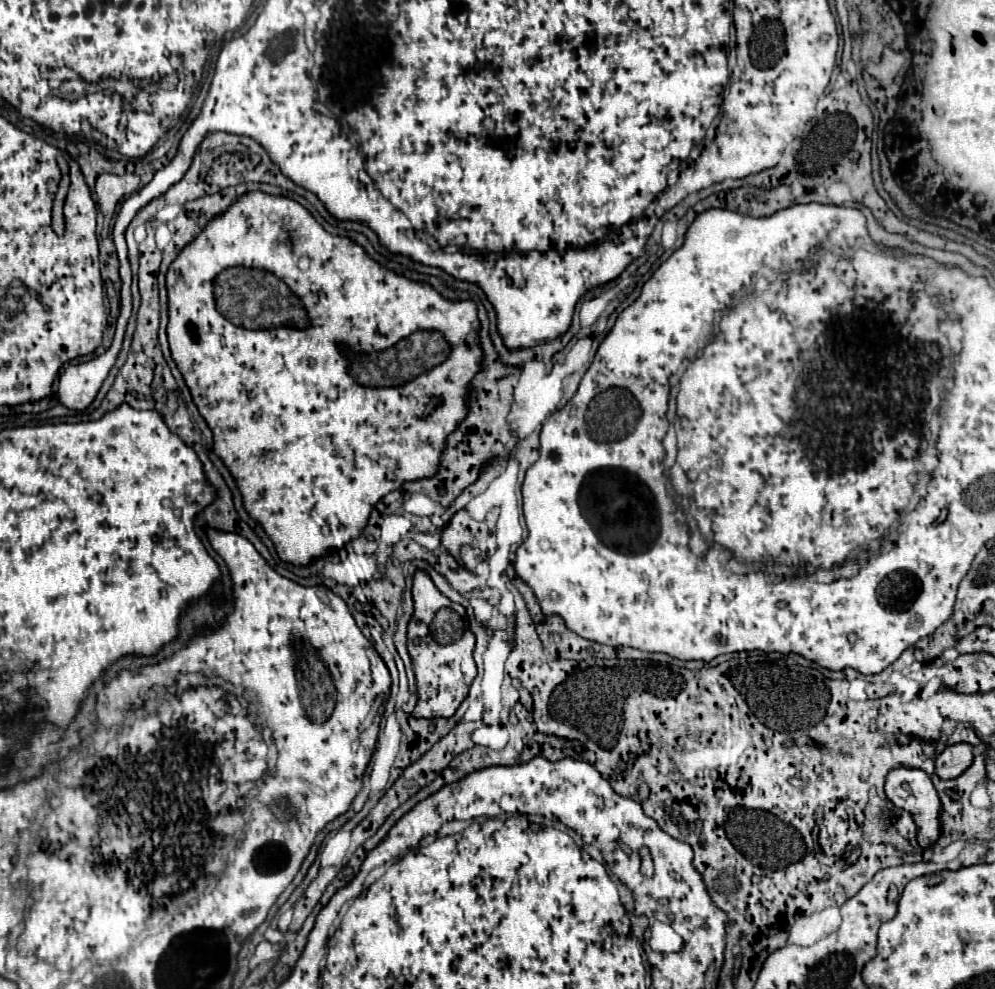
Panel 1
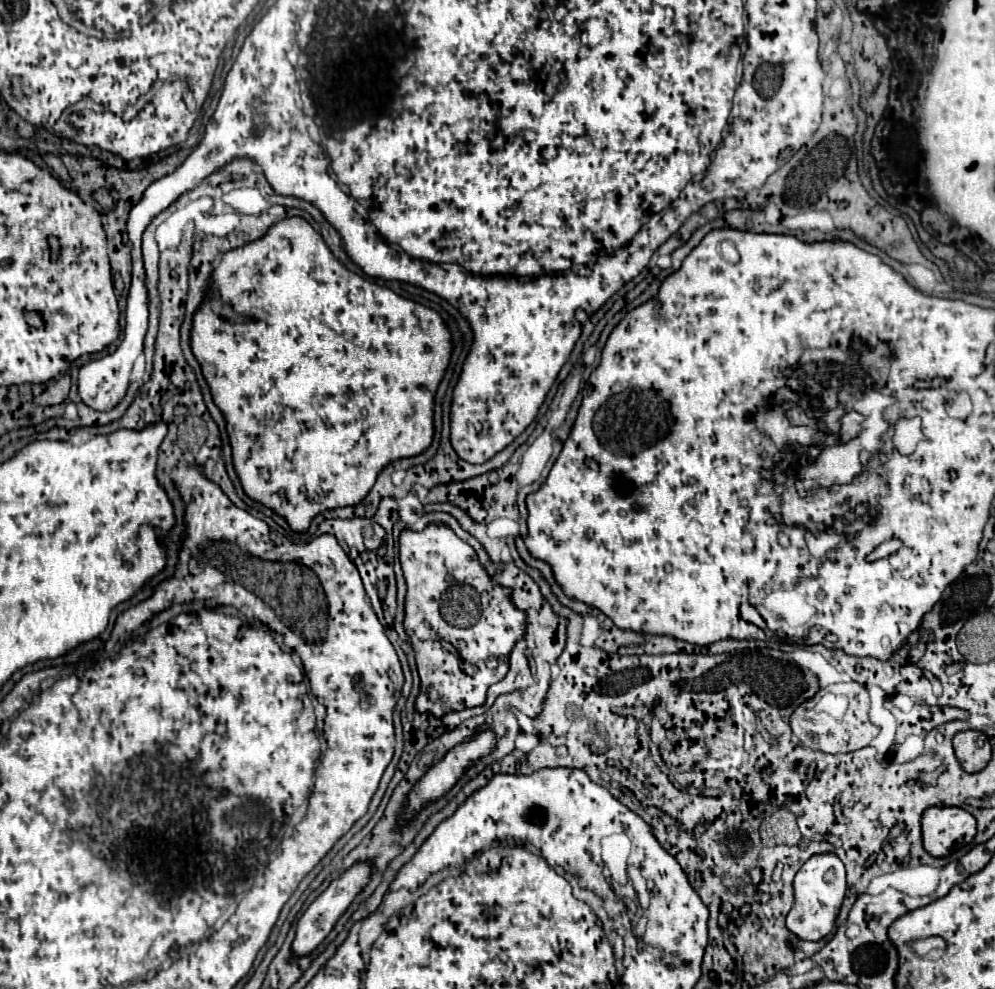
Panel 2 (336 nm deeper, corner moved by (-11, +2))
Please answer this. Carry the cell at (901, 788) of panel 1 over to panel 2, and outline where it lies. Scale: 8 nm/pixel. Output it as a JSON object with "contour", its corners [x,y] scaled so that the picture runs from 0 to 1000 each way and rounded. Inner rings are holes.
{"contour":[[[937,815],[927,823],[929,857],[937,866],[953,866],[963,847],[975,853],[981,845],[981,829],[963,815]]]}

